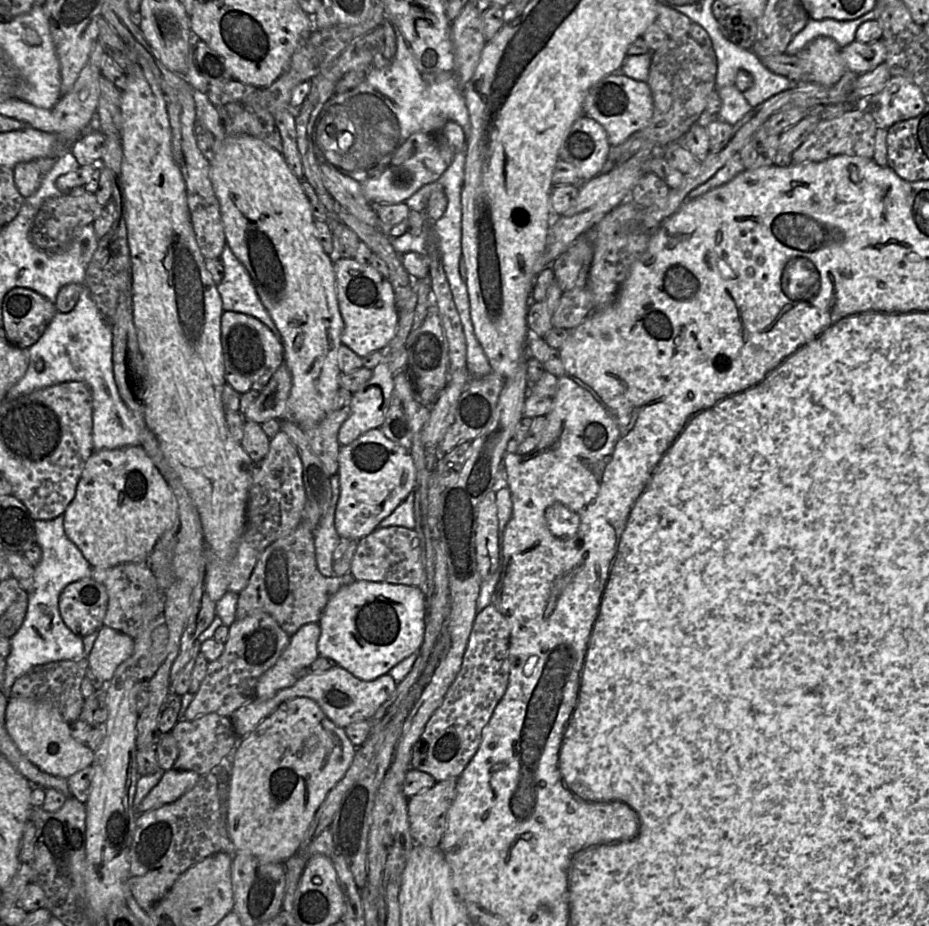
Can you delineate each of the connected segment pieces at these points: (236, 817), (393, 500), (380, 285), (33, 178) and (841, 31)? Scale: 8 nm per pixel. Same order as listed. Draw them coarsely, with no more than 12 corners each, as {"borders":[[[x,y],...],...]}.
{"borders":[[[314,700],[233,755],[232,849],[284,863],[356,747]],[[379,428],[341,446],[335,528],[358,541],[416,486]],[[353,258],[333,267],[342,345],[361,358],[395,337],[391,283]],[[57,156],[18,163],[12,170],[19,193],[30,197]],[[877,10],[855,20],[810,19],[785,53],[796,55],[818,37],[843,49],[855,41],[861,24]]]}

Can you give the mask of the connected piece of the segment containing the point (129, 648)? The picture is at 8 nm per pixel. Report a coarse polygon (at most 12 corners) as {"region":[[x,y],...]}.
{"region":[[102,626],[89,668],[110,681],[134,651],[134,639]]}

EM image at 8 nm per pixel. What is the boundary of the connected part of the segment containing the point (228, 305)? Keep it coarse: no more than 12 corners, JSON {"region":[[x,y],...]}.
{"region":[[227,245],[217,288],[224,311],[250,315],[276,336],[247,270]]}

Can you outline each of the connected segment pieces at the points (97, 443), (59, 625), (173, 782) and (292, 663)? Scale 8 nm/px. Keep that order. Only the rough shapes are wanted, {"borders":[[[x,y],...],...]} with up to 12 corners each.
{"borders":[[[85,279],[28,348],[14,399],[92,394],[94,450],[140,445],[114,380],[110,322]],[[63,515],[35,520],[41,559],[26,616],[10,638],[7,698],[30,668],[84,658],[59,597],[92,578]],[[170,769],[136,808],[138,815],[178,800],[201,775]],[[320,626],[291,635],[277,662],[259,678],[254,700],[294,685],[320,657]]]}

